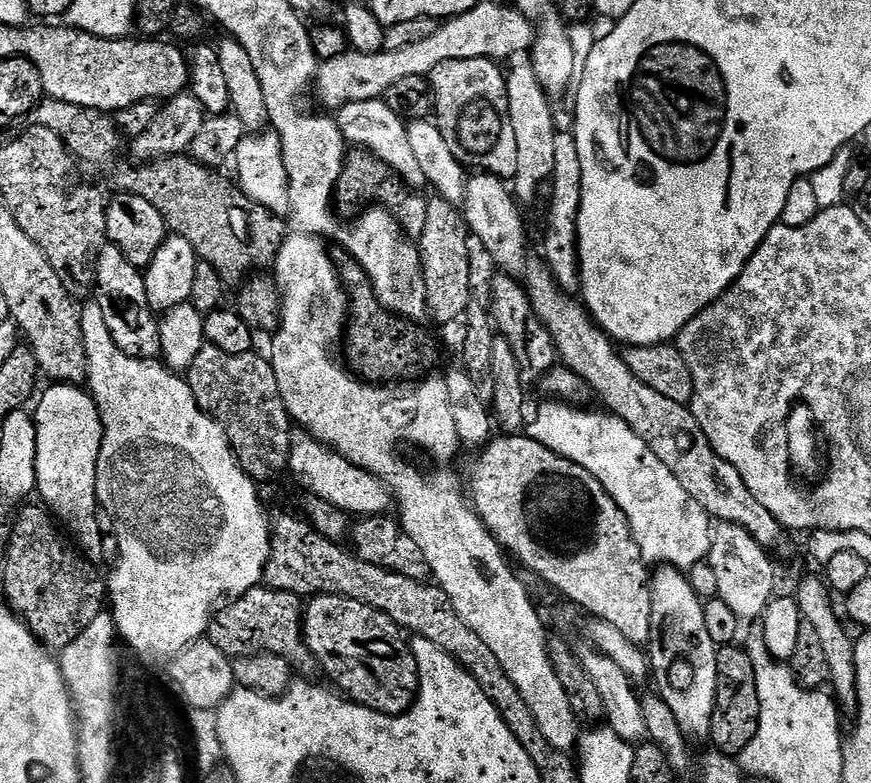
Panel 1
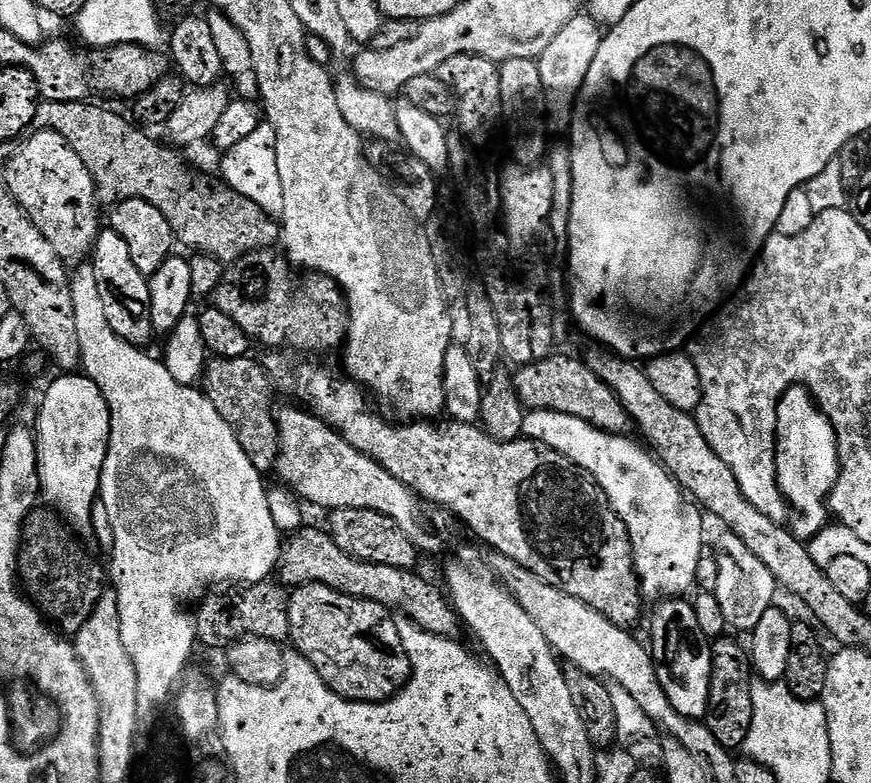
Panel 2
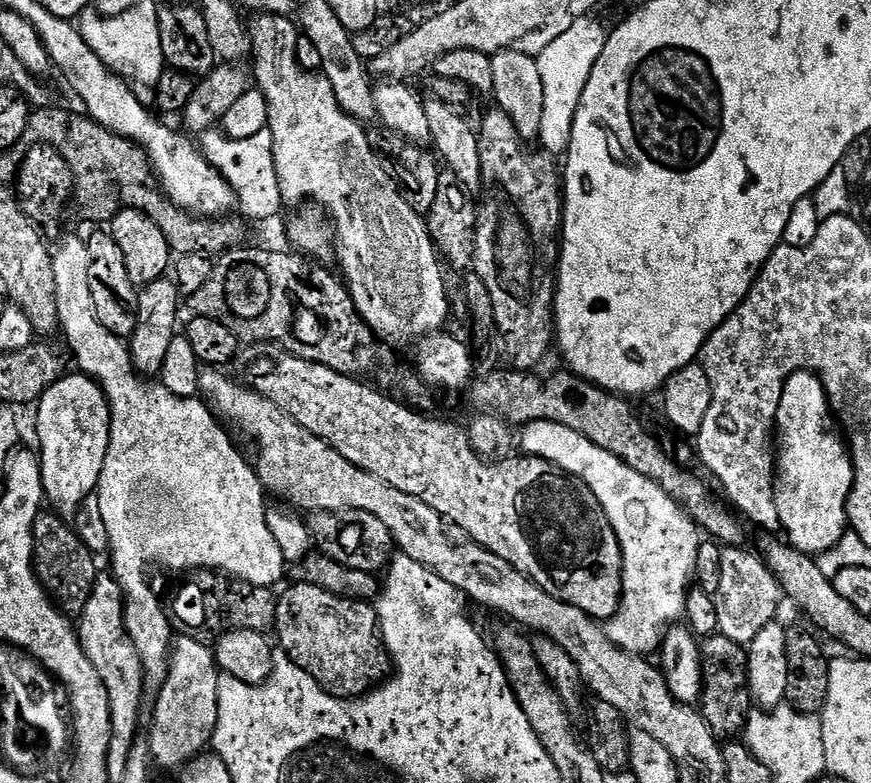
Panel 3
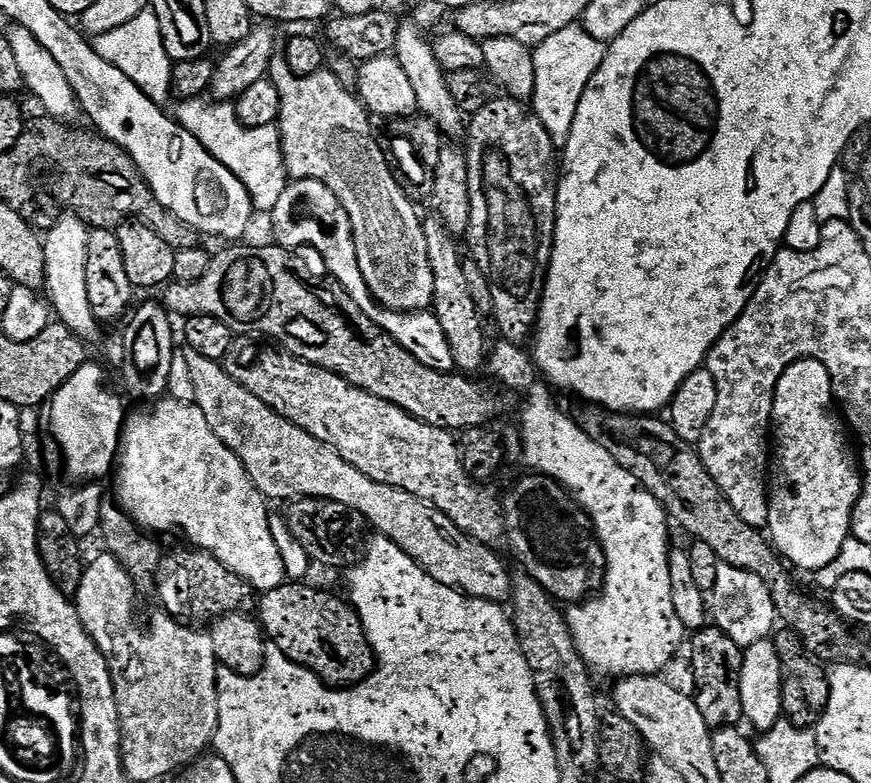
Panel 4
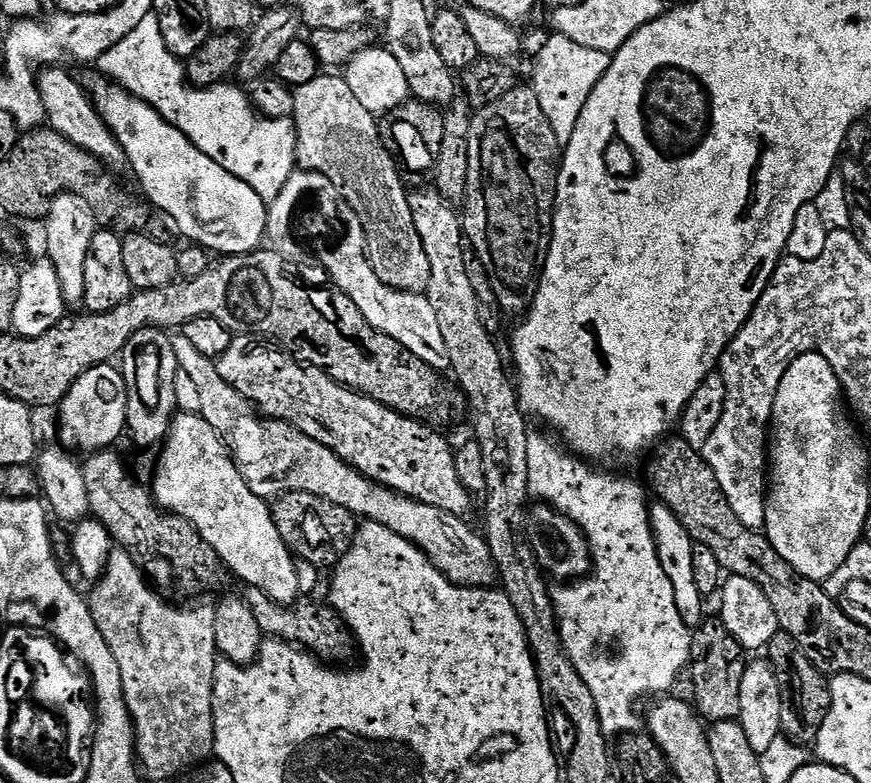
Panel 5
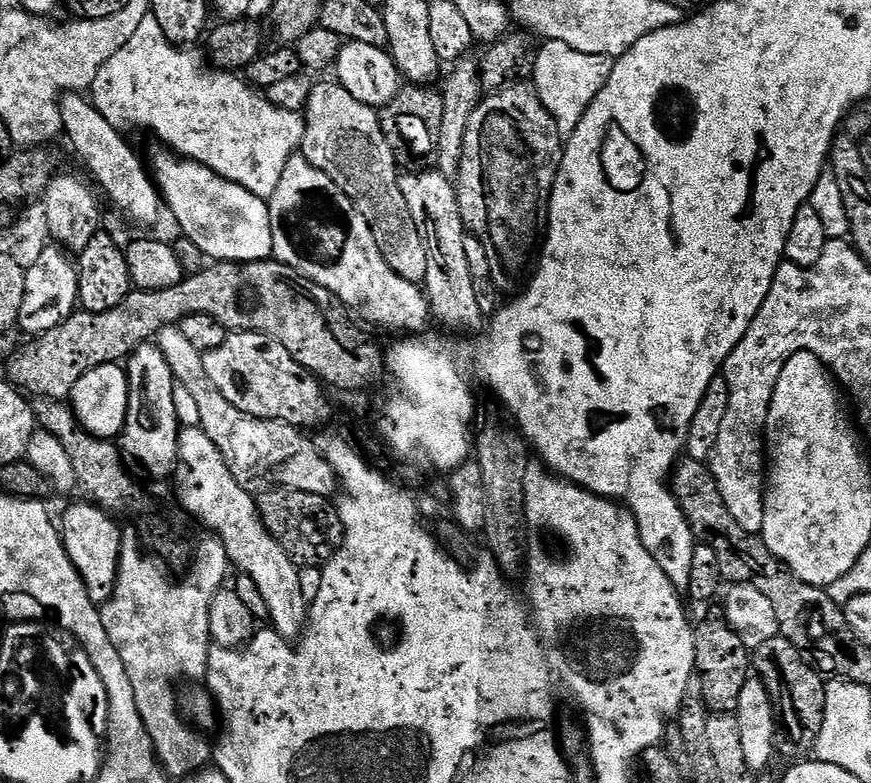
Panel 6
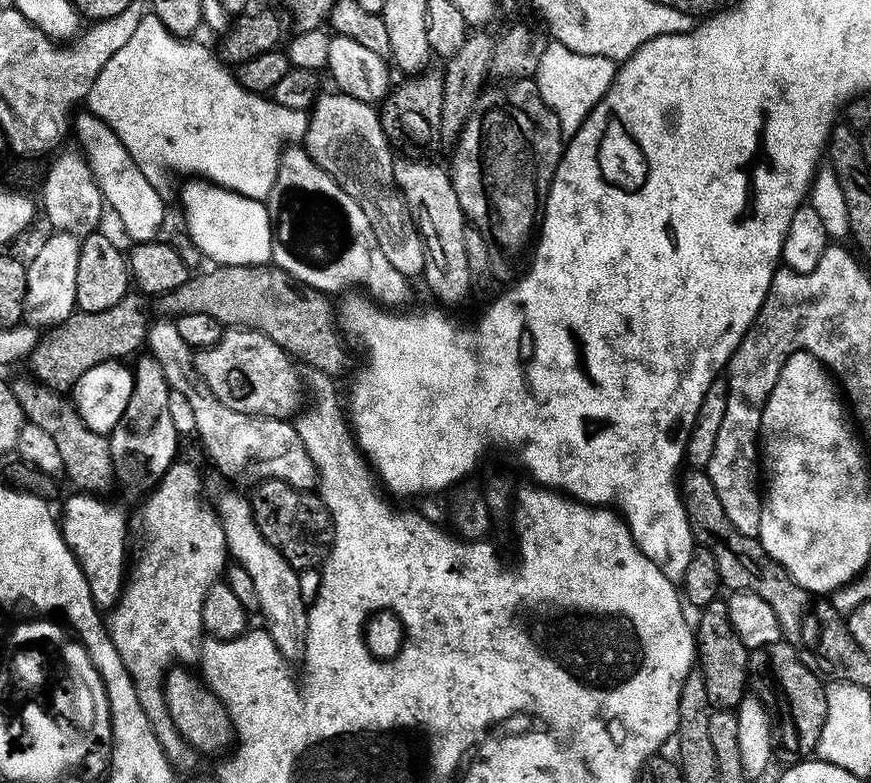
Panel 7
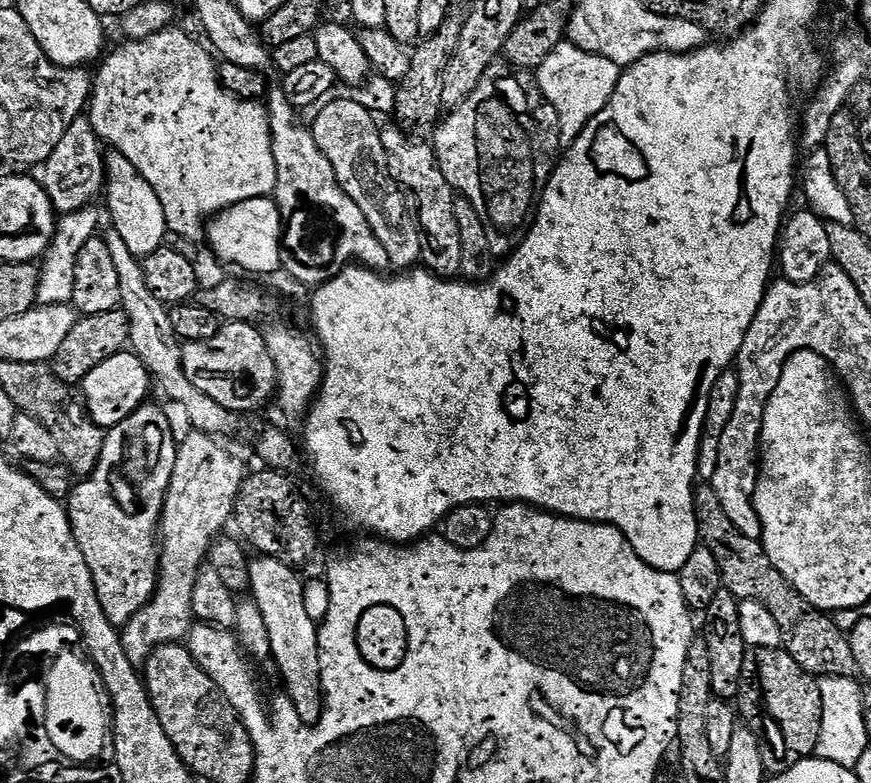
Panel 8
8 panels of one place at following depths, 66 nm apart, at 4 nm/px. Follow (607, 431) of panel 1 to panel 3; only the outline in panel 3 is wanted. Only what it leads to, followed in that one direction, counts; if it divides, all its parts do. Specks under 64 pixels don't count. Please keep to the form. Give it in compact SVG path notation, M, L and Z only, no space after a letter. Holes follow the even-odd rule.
M535 420L523 425L518 432L518 444L527 455L542 458L575 476L598 498L618 538L623 558L620 606L605 623L605 633L624 652L643 656L655 653L663 645L667 629L683 617L688 580L690 584L702 543L700 529L668 497L666 490L638 474L638 470L630 470L626 462L602 450L602 446L594 446L594 442L558 422Z

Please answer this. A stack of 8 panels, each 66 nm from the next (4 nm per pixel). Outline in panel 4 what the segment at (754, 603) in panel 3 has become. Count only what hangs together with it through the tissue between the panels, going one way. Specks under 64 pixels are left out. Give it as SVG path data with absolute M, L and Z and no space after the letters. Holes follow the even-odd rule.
M723 562L718 566L718 582L714 582L714 590L710 593L710 616L715 627L721 628L742 649L769 639L777 627L775 624L778 624L774 598L766 586L766 582L762 582L762 578L758 578L758 574L750 574L746 570L740 570Z

